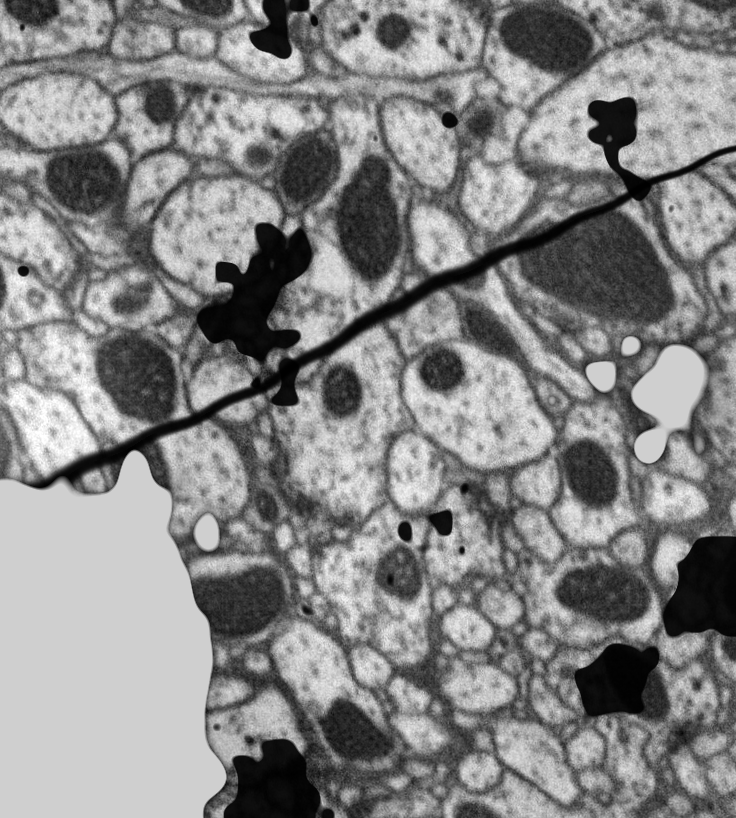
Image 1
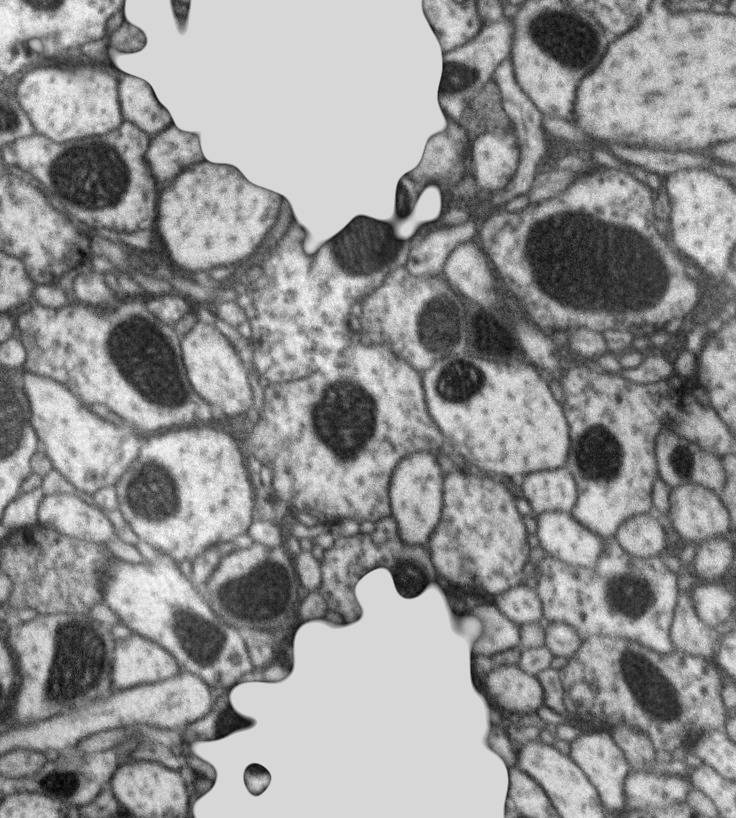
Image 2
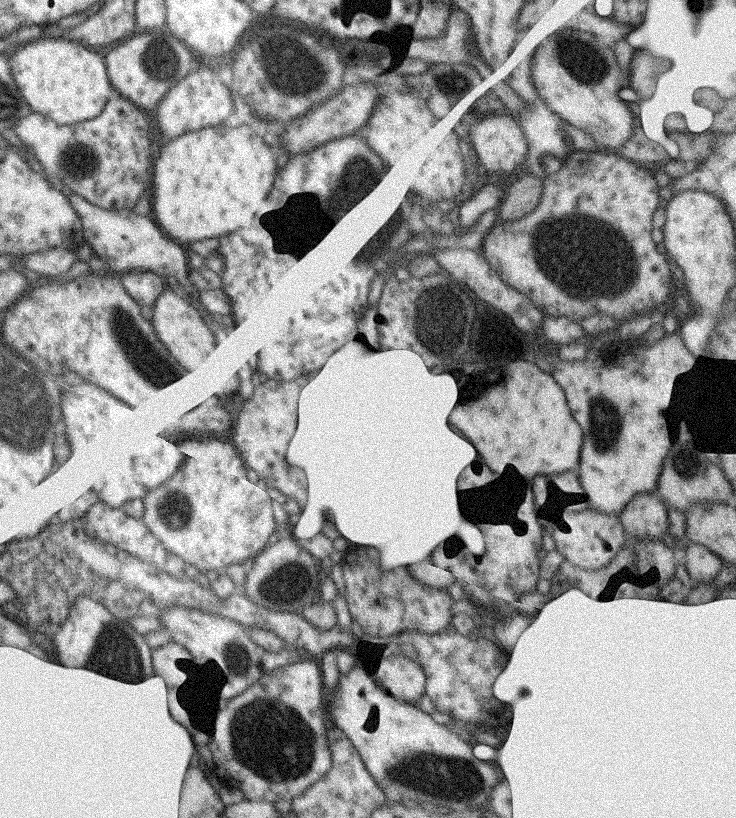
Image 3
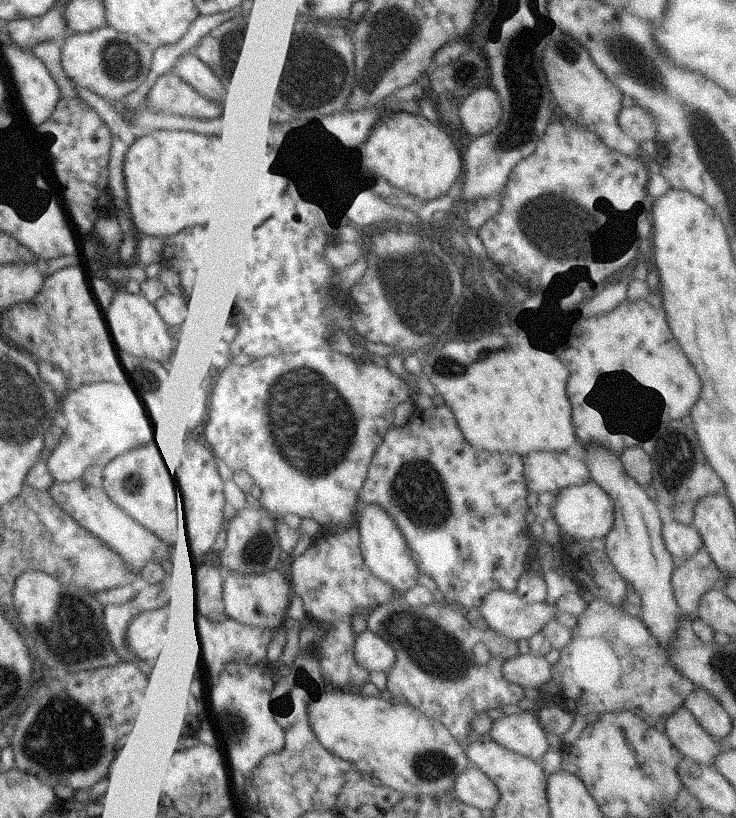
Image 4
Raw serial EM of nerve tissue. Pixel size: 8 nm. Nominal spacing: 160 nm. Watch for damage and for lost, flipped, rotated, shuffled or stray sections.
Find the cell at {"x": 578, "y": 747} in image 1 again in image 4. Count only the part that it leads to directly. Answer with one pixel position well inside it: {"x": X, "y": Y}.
{"x": 631, "y": 770}

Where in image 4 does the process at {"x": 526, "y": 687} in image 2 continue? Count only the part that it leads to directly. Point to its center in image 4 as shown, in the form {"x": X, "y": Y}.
{"x": 529, "y": 671}

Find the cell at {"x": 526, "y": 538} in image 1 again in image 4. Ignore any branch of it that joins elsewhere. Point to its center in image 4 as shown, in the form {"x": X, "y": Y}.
{"x": 585, "y": 512}

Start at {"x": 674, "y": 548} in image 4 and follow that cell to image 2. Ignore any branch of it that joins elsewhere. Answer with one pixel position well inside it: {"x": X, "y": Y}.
{"x": 714, "y": 557}

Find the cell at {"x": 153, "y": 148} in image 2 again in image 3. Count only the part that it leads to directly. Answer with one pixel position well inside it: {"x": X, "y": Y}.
{"x": 202, "y": 100}

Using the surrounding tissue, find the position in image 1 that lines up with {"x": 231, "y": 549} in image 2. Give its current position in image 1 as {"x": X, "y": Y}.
{"x": 228, "y": 543}

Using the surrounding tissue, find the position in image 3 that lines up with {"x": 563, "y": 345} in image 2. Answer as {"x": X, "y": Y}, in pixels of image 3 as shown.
{"x": 560, "y": 349}

